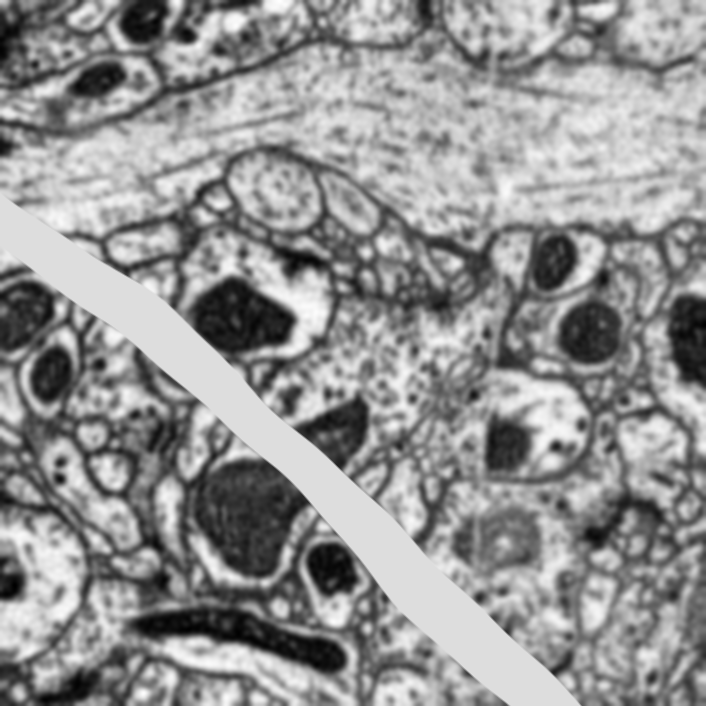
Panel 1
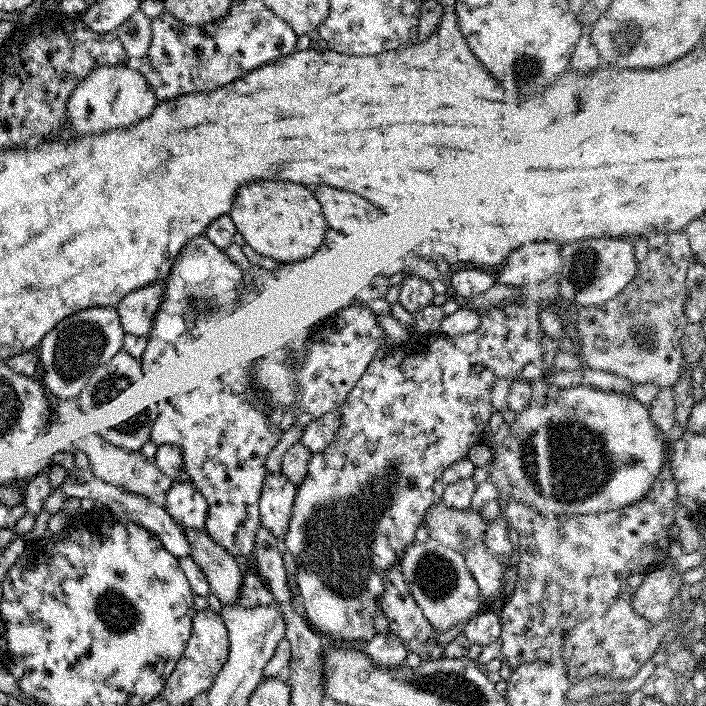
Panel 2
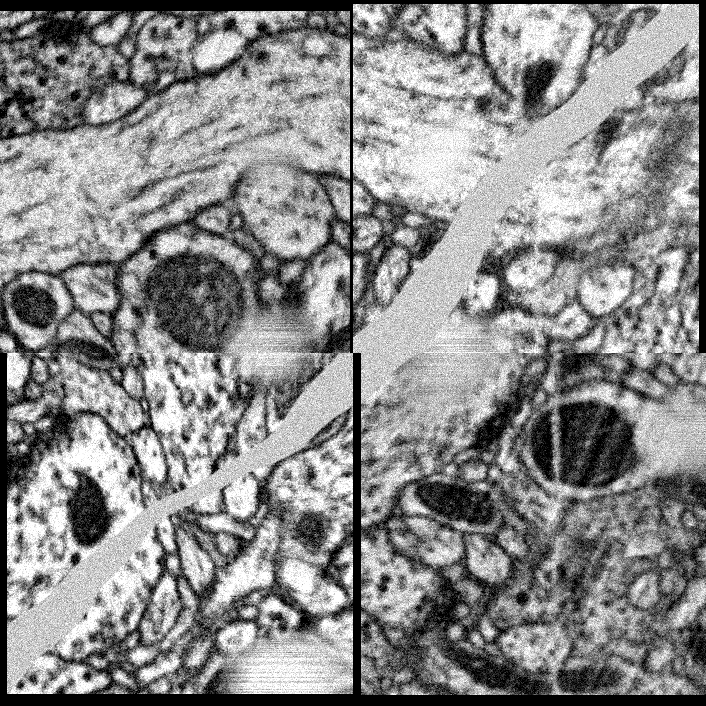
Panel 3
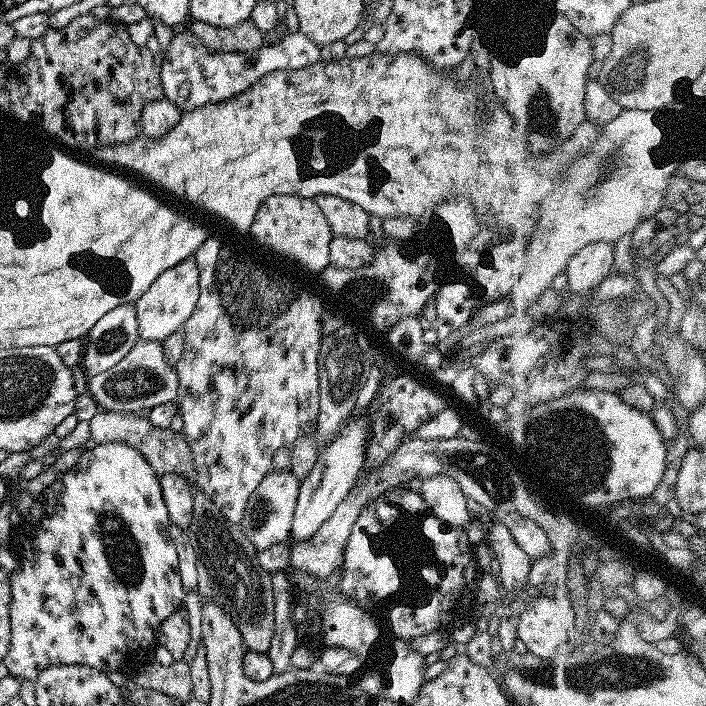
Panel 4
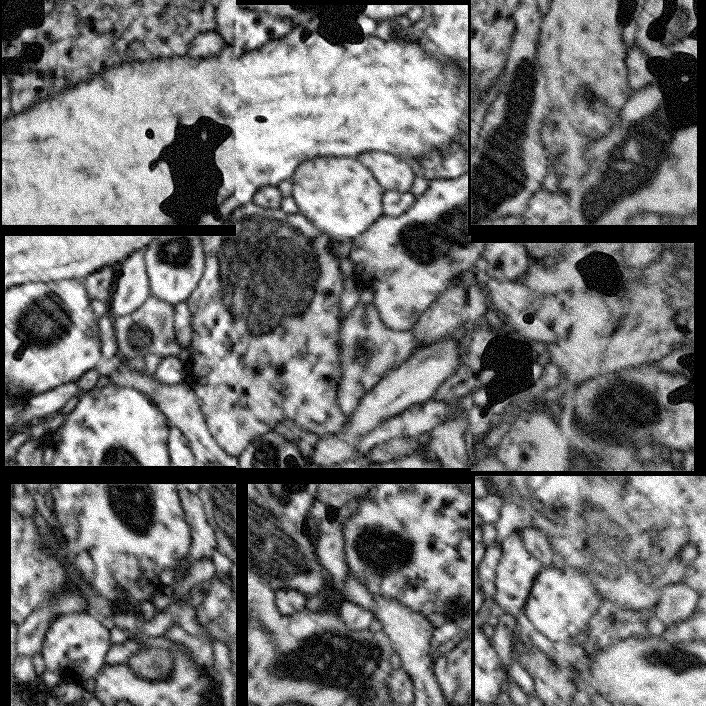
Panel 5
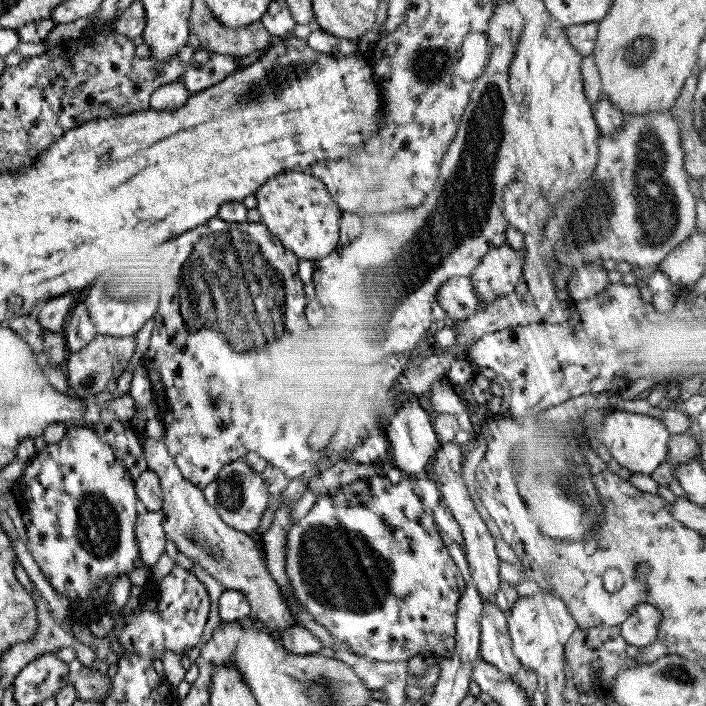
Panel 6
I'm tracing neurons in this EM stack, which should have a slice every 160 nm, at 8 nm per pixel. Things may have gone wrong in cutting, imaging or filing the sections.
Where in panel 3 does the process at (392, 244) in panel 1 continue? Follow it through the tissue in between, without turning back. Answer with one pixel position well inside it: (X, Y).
(392, 268)

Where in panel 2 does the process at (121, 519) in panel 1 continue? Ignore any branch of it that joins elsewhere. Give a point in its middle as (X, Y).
(221, 572)

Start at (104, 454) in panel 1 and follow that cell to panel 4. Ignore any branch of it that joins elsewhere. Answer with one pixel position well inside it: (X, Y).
(177, 495)

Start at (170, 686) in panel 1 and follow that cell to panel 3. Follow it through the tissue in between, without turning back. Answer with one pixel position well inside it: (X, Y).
(235, 640)

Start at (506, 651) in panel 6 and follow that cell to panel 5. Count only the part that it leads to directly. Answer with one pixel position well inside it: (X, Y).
(516, 571)

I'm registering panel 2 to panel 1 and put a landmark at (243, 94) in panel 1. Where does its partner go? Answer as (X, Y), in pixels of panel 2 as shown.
(230, 110)

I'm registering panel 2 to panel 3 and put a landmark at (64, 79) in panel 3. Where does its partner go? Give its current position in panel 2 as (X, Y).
(70, 63)

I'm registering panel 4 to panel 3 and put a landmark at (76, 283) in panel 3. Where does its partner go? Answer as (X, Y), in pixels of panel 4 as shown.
(164, 297)

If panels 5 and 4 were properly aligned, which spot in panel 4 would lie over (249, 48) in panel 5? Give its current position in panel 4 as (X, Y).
(207, 100)

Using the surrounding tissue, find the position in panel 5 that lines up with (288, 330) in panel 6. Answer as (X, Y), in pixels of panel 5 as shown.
(322, 303)

